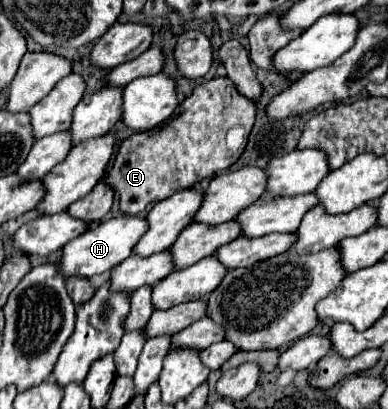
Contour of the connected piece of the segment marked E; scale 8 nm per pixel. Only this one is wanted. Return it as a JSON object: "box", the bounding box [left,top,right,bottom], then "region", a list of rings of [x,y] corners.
{"box":[102,77,256,215],"region":[[[214,77],[200,83],[192,95],[182,101],[182,107],[182,113],[172,115],[164,127],[134,133],[122,141],[114,167],[102,181],[120,193],[120,207],[124,213],[138,215],[148,203],[162,201],[178,189],[190,189],[202,179],[228,169],[242,155],[244,147],[236,151],[228,147],[226,133],[242,123],[246,137],[256,117],[256,103],[240,95],[228,77]]]}

